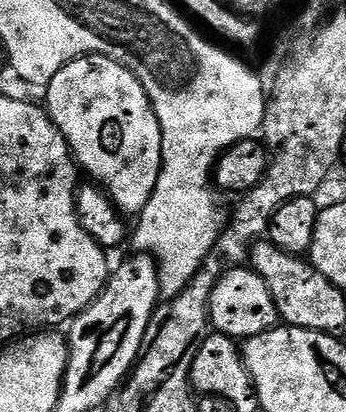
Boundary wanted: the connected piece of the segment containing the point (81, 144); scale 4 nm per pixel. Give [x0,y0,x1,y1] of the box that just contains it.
[44,54,162,215]

